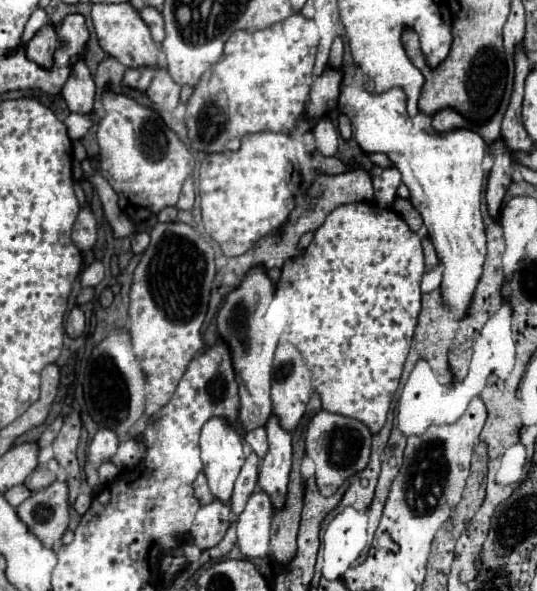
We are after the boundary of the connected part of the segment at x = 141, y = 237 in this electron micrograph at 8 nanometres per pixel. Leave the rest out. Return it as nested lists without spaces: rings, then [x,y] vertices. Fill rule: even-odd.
[[[137,232],[137,234],[133,236],[133,240],[131,240],[133,252],[135,252],[135,254],[141,254],[141,252],[145,252],[147,246],[149,246],[149,234],[147,234],[147,232]]]

